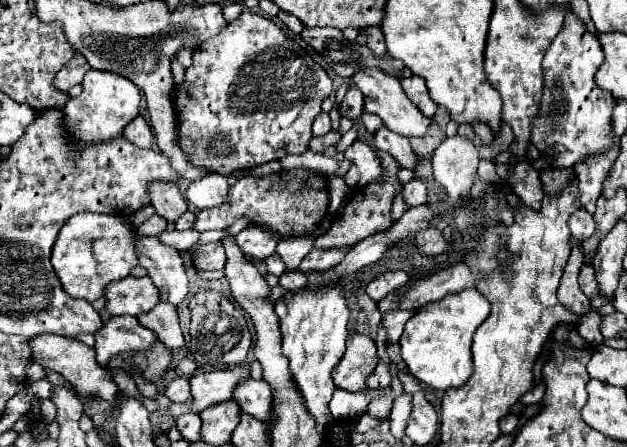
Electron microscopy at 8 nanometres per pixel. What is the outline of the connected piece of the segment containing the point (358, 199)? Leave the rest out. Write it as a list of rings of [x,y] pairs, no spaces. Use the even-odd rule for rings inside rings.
[[[377,151],[375,153],[381,161],[381,169],[383,169],[383,177],[381,181],[373,181],[365,187],[359,187],[359,189],[353,189],[347,197],[347,205],[341,213],[341,217],[333,219],[331,227],[327,229],[327,233],[323,233],[323,237],[317,237],[315,239],[315,247],[319,249],[331,249],[331,247],[353,247],[357,241],[373,235],[373,233],[379,233],[379,231],[385,231],[393,225],[393,219],[391,219],[391,203],[393,203],[393,197],[395,193],[403,187],[397,179],[397,171],[401,169],[401,165],[385,151]]]

